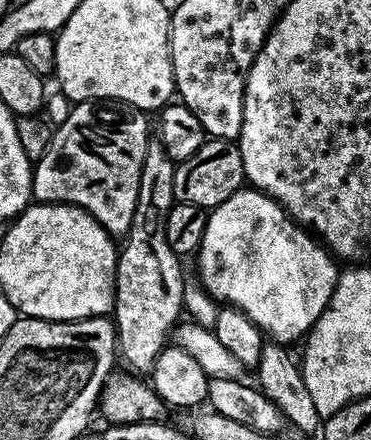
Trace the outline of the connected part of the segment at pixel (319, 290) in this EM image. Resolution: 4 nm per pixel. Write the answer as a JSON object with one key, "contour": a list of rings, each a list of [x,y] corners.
{"contour":[[[253,187],[237,189],[209,210],[196,260],[196,276],[208,296],[248,315],[274,343],[305,338],[328,307],[340,272],[330,250],[317,236],[297,225],[267,193]]]}

